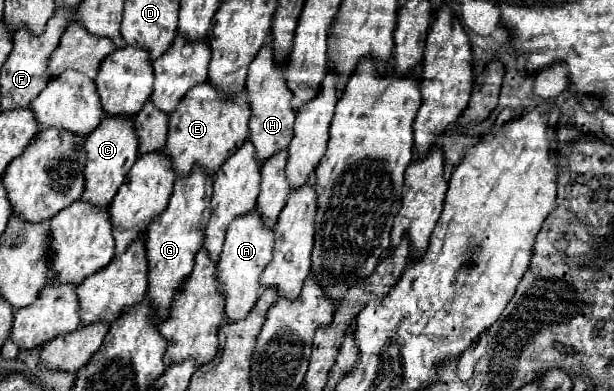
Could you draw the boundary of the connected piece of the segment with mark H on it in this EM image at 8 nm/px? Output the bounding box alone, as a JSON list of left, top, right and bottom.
[247,46,295,164]

